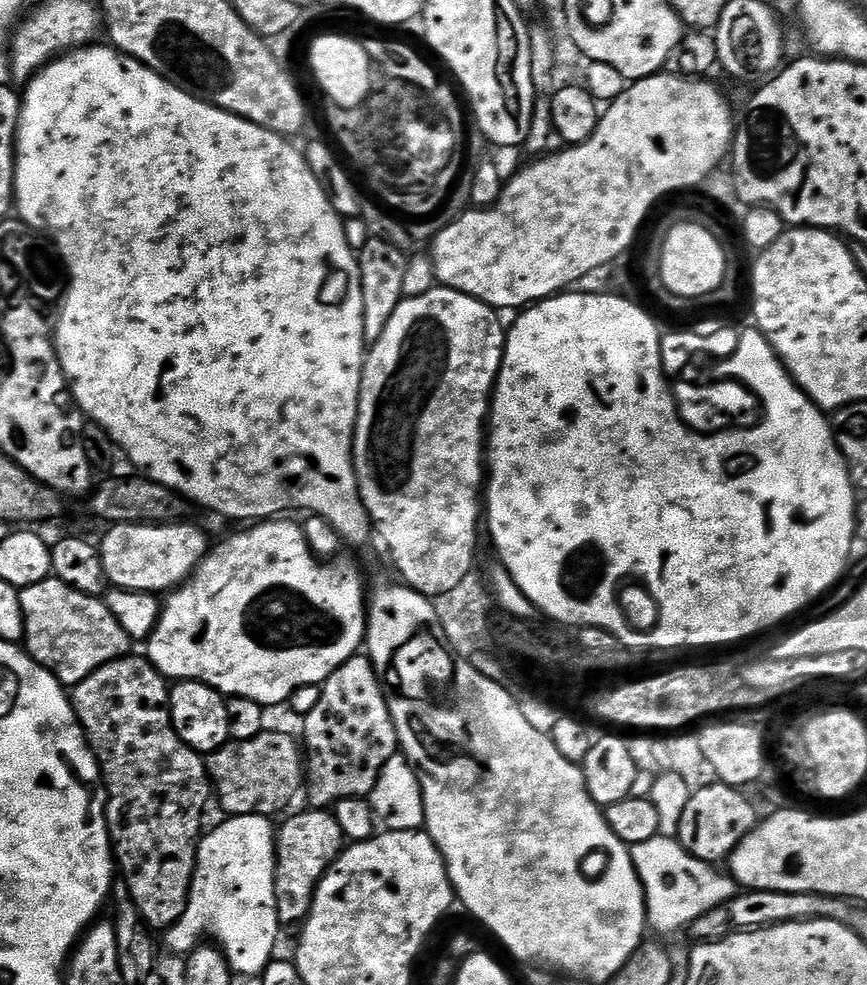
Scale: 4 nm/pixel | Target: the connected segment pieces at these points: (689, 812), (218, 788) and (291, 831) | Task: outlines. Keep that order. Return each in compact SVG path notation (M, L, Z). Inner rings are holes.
M715 783L691 793L682 813L679 841L680 845L699 860L724 862L742 841L756 829L758 817L752 800L739 788L728 784Z
M265 730L259 732L254 738L249 740L234 740L229 739L228 743L222 745L216 752L211 753L206 760L208 766L208 775L210 777L210 783L214 789L215 799L220 799L220 804L225 808L225 813L228 816L267 816L269 818L276 818L276 815L291 802L296 796L296 791L299 790L300 784L302 788L302 781L306 776L306 764L302 759L302 744L299 739L296 740L288 732L271 732L271 730Z
M307 810L292 816L279 825L276 834L276 877L274 894L278 902L278 918L281 925L299 925L308 919L314 894L333 864L346 847L342 826L328 810Z

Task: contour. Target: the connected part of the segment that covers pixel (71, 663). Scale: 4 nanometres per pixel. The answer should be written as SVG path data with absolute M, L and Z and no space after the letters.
M49 578L19 589L24 615L23 647L28 655L50 670L65 686L81 684L94 670L129 655L133 640L118 626L114 614L99 596L82 593L66 582Z

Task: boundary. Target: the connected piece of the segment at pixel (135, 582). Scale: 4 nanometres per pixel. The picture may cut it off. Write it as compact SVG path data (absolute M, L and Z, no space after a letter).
M181 522L178 524L114 524L107 529L108 533L104 536L104 541L99 541L98 547L100 551L101 564L104 567L104 579L112 588L125 588L127 592L150 592L153 594L167 594L180 587L189 576L195 572L200 561L208 555L210 551L210 543L204 537L204 532L200 528L195 528L192 522Z

